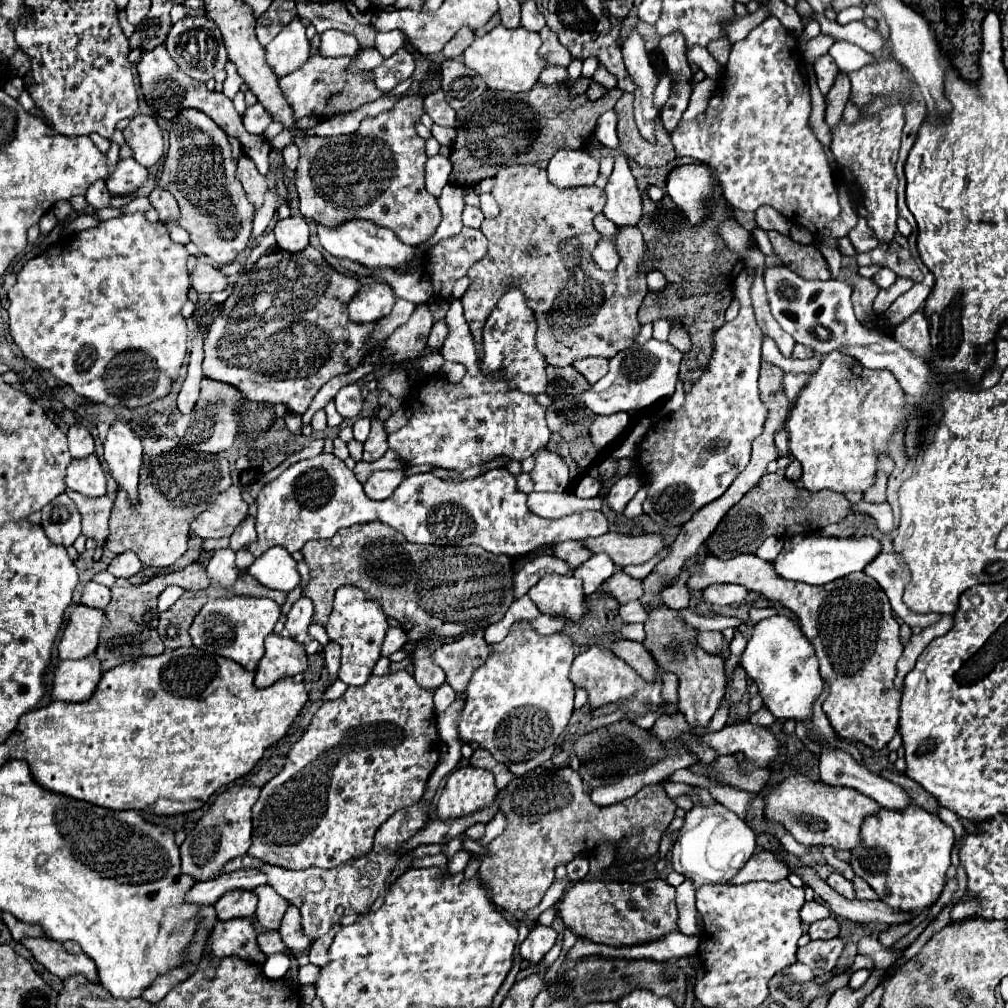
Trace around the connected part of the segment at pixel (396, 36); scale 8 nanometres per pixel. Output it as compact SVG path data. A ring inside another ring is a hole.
M387 31L387 33L377 33L375 39L375 49L383 55L383 57L391 57L397 49L401 49L405 45L405 35L403 31Z

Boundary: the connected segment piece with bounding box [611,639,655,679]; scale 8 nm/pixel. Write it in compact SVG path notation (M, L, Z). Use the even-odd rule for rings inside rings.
M615 639L615 641L611 641L611 651L617 657L621 657L623 661L627 661L645 679L655 679L655 663L653 663L649 651L643 647L643 643Z

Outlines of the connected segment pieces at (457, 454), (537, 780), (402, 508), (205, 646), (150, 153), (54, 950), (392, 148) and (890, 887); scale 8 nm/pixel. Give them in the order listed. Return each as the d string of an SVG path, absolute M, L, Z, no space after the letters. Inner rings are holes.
M459 301L451 303L447 327L449 337L441 347L443 359L463 363L467 375L461 383L449 383L443 377L429 377L425 383L413 386L404 403L410 409L415 403L413 415L403 429L389 435L389 449L393 449L407 467L433 465L465 471L473 465L487 463L497 455L523 461L539 447L545 447L551 435L545 423L545 407L537 405L533 395L509 389L507 383L499 383L499 379L485 379L479 371L475 339Z
M537 767L521 777L515 777L503 789L501 801L499 801L499 811L505 815L507 827L495 841L491 841L487 845L485 855L471 855L471 857L475 857L481 863L479 879L489 889L491 901L499 909L509 911L509 913L527 911L527 909L535 907L543 899L545 891L551 887L557 865L567 865L577 855L589 855L595 847L599 847L603 843L615 845L617 863L629 863L629 861L653 857L659 849L663 831L669 827L669 823L675 817L675 809L677 809L677 805L673 803L673 799L667 797L667 793L663 791L661 785L647 785L639 793L635 793L633 797L629 797L621 803L615 803L609 807L599 807L583 791L583 783L581 783L577 771L573 771L569 767L561 767L561 769L553 769L553 771Z
M319 453L317 457L297 461L289 465L277 479L267 483L263 491L257 497L257 517L255 517L255 529L257 529L257 541L255 545L247 547L255 557L263 555L269 547L281 545L289 553L299 551L307 541L311 539L329 539L333 537L339 529L351 527L355 523L369 523L369 521L381 521L405 535L405 539L411 539L411 543L433 543L433 545L479 545L485 551L491 553L505 553L509 557L515 555L527 555L539 547L553 547L561 541L569 539L587 539L587 537L599 537L609 531L607 517L601 511L581 511L573 513L569 517L561 519L543 519L531 513L525 505L527 495L521 493L515 485L513 475L501 467L501 469L491 469L475 479L467 481L443 481L435 477L433 473L415 473L405 477L405 481L397 487L397 499L389 497L383 501L373 501L365 495L361 483L357 481L355 473L345 467L341 459L335 455Z
M233 595L233 597L223 597L223 599L211 599L203 605L203 609L195 615L195 621L191 623L191 637L193 645L207 651L215 653L227 659L233 659L239 665L247 665L251 661L259 661L265 653L263 641L265 637L273 631L281 611L279 605L273 599L255 599L255 597L245 597L245 595Z
M137 115L123 131L125 143L133 149L133 157L143 167L153 167L163 157L163 135L153 117Z
M23 939L21 941L35 957L37 963L41 963L45 969L49 969L53 975L67 979L71 975L85 975L87 981L99 983L97 981L97 969L95 961L91 961L85 953L81 955L71 955L67 953L59 941L51 939Z
M403 95L391 111L365 119L359 125L359 129L351 135L325 139L297 131L295 145L301 151L301 159L295 169L295 187L299 193L299 201L301 201L299 209L303 217L309 217L323 225L335 225L347 219L369 219L375 225L393 229L393 233L405 245L419 245L427 241L435 233L441 221L441 211L437 199L425 191L425 183L423 183L423 159L427 159L425 141L415 133L413 127L421 115L423 115L423 97Z
M911 807L911 811L887 811L867 817L861 827L863 845L855 847L849 865L863 877L889 907L907 913L911 919L929 909L941 895L947 883L947 869L951 865L951 847L955 843L953 829L945 825L937 815Z

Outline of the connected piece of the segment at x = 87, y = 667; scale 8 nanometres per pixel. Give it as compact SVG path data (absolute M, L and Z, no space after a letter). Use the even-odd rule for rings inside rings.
M95 655L75 661L61 661L55 669L51 695L57 701L87 701L95 693L101 675L101 661Z

